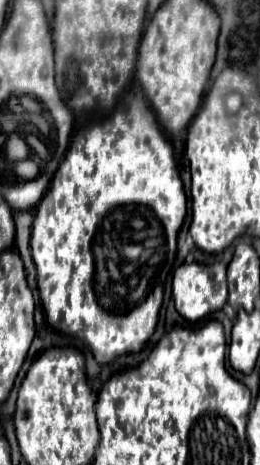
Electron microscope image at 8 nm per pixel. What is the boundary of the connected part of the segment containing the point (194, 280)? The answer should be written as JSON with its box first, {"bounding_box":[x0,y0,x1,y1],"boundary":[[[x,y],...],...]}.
{"bounding_box":[173,262,227,323],"boundary":[[[222,262],[212,264],[191,263],[181,265],[173,275],[173,301],[181,317],[191,323],[205,319],[209,313],[219,311],[227,303],[226,266]]]}

